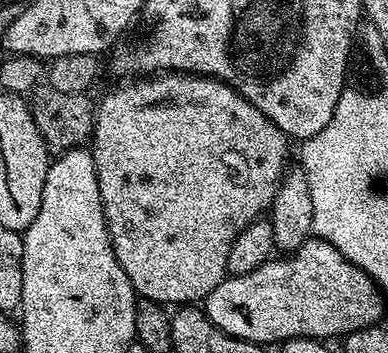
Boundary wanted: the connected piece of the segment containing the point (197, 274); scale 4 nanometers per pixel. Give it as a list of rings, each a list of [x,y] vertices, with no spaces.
[[[160,73],[155,77],[144,77],[140,83],[129,87],[116,87],[96,107],[96,127],[92,130],[90,150],[94,169],[98,177],[98,193],[104,210],[104,220],[108,226],[108,235],[112,238],[112,248],[116,259],[122,265],[130,285],[140,299],[149,299],[161,305],[196,305],[208,298],[209,293],[228,275],[230,245],[234,237],[253,219],[259,219],[271,208],[276,196],[276,186],[289,166],[289,136],[266,117],[246,97],[242,97],[229,83],[221,79],[210,79],[206,75],[185,75],[183,73]]]

